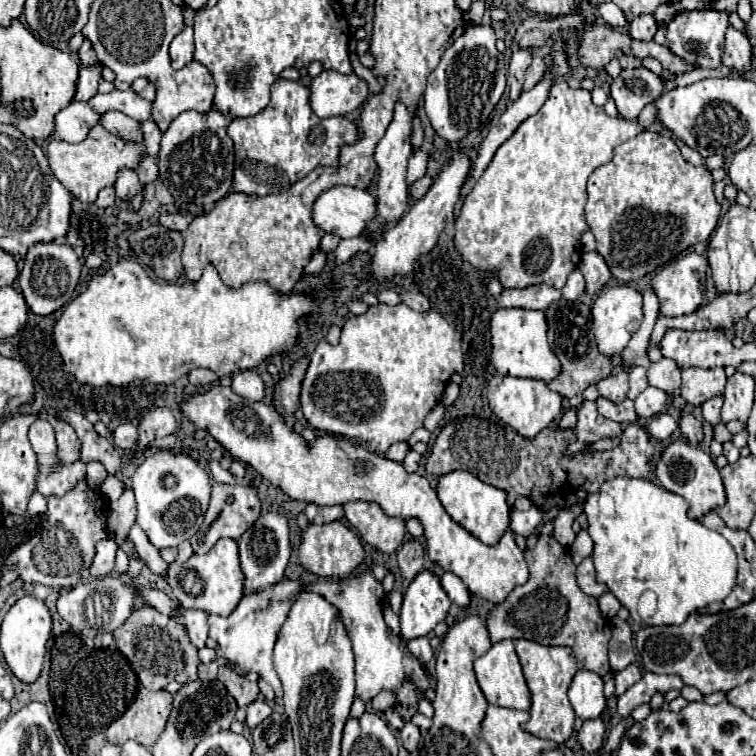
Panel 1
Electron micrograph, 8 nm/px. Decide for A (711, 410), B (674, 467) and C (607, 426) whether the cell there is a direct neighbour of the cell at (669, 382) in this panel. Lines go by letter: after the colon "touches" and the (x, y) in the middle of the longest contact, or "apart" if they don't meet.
A: apart
B: apart
C: apart

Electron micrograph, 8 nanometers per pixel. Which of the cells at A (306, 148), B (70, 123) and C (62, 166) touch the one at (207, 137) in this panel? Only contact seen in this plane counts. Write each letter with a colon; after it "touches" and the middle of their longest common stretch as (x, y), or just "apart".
A: touches (233, 152)
B: apart
C: touches (159, 144)

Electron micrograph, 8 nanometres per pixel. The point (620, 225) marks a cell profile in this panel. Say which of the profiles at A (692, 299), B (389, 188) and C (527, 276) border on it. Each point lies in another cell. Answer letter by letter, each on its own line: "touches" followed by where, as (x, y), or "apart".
A: touches (672, 260)
B: apart
C: touches (598, 167)

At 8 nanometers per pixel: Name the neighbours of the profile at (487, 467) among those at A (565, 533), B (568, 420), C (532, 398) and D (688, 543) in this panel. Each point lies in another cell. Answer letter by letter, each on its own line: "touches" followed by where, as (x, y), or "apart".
A: touches (572, 506)
B: touches (564, 429)
C: touches (535, 437)
D: touches (611, 479)

